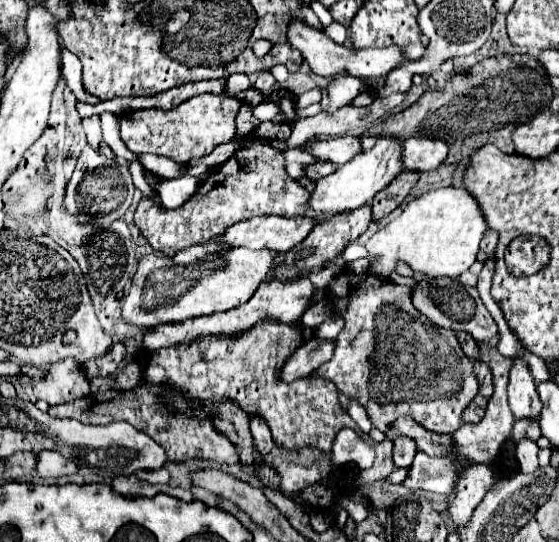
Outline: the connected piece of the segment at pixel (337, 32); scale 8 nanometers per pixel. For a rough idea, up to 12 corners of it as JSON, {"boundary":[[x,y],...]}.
{"boundary":[[328,25],[322,31],[336,43],[344,43],[346,29],[342,25]]}

